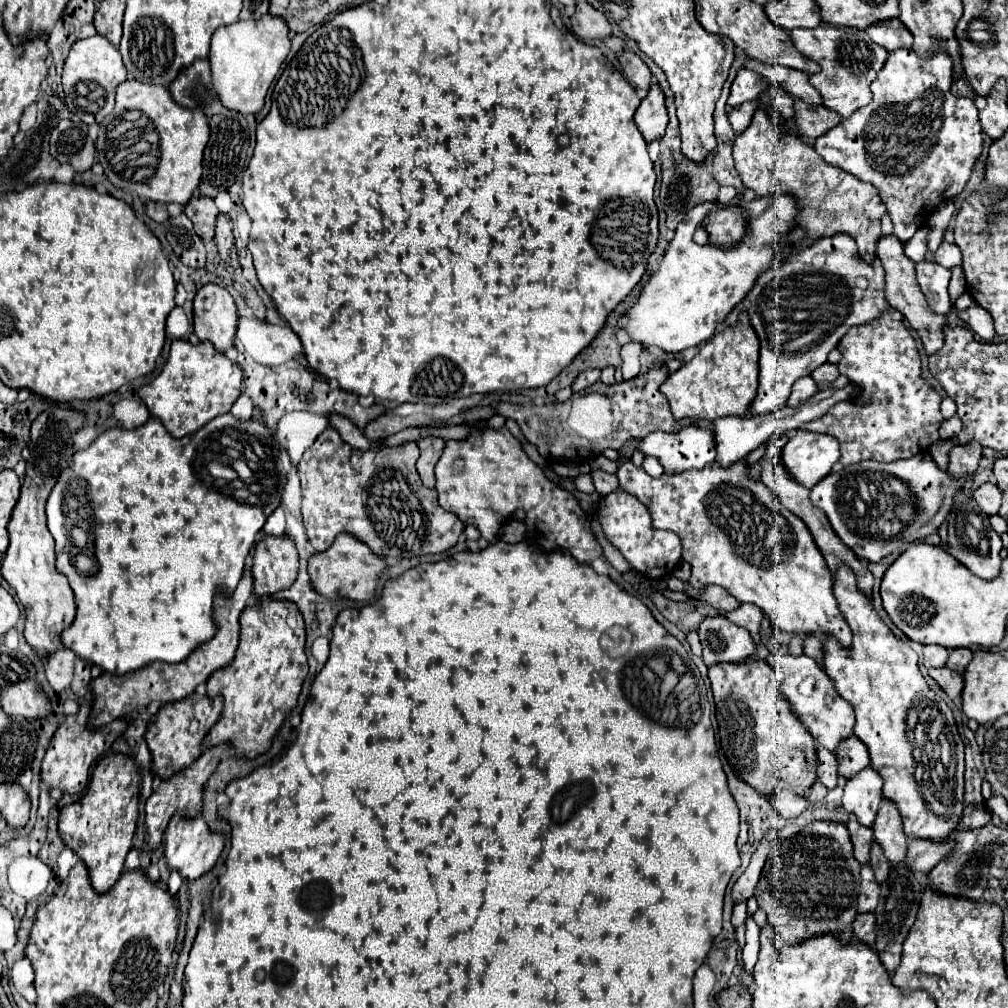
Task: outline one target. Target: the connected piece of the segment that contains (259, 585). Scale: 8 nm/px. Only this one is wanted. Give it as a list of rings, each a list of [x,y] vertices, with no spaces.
[[[265,537],[255,547],[253,557],[253,593],[259,599],[271,597],[281,589],[287,589],[297,579],[299,557],[295,543],[283,537]]]

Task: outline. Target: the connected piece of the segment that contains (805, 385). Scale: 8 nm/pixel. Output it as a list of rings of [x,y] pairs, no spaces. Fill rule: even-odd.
[[[807,375],[805,379],[799,379],[795,385],[793,385],[793,391],[787,399],[787,407],[797,407],[801,403],[805,403],[809,399],[809,395],[815,395],[817,393],[817,383]]]

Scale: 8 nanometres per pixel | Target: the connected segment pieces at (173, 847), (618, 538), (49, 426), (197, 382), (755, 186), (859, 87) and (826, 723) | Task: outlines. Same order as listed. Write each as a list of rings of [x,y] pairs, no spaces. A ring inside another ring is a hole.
[[[197,817],[197,819],[173,819],[173,823],[169,823],[169,827],[165,831],[163,855],[165,855],[167,867],[169,867],[169,871],[177,871],[189,883],[197,881],[205,873],[209,873],[215,867],[221,851],[223,851],[223,835],[211,833],[207,829],[203,817]]]
[[[617,489],[605,495],[599,501],[597,517],[599,517],[605,539],[615,549],[621,551],[621,555],[631,563],[635,571],[645,573],[651,579],[661,579],[675,567],[675,563],[681,561],[681,539],[671,531],[653,529],[649,509],[637,497],[629,495],[627,491]]]
[[[49,407],[41,413],[33,427],[31,427],[31,441],[29,451],[31,457],[27,461],[27,475],[21,487],[21,497],[13,509],[13,517],[9,521],[9,549],[3,557],[3,579],[13,587],[17,599],[25,607],[25,639],[33,647],[39,659],[53,655],[55,651],[63,649],[61,633],[73,623],[75,619],[75,597],[65,579],[55,569],[55,543],[47,529],[45,517],[45,503],[49,491],[53,489],[61,469],[73,457],[73,435],[81,429],[85,415],[73,409],[63,407]]]
[[[179,339],[171,343],[169,359],[163,371],[149,385],[139,389],[139,397],[147,405],[151,417],[157,417],[175,439],[181,439],[201,429],[213,417],[229,413],[231,405],[241,393],[241,385],[243,371],[239,365],[231,363],[223,353],[215,351],[209,341],[193,345]]]
[[[763,109],[755,111],[751,125],[737,135],[733,143],[733,159],[743,185],[751,189],[755,197],[793,195],[793,199],[797,199],[799,215],[795,221],[803,227],[809,241],[827,235],[831,237],[835,233],[847,233],[855,239],[861,259],[867,259],[867,263],[875,259],[875,243],[881,235],[881,217],[887,211],[869,183],[857,181],[857,177],[837,171],[837,167],[829,167],[829,163],[825,163],[817,151],[813,151],[813,147],[803,143],[799,137],[781,137],[775,123],[769,123],[769,115],[765,115]]]
[[[819,25],[815,29],[793,29],[789,37],[795,49],[801,51],[801,55],[819,63],[821,71],[817,75],[811,75],[811,83],[821,93],[823,105],[827,109],[837,111],[845,119],[871,101],[869,85],[885,65],[887,51],[881,51],[881,47],[873,47],[867,31],[849,31],[849,27]]]
[[[783,655],[781,675],[781,695],[789,701],[789,707],[797,715],[799,723],[817,739],[819,745],[835,751],[837,743],[853,733],[853,707],[849,707],[849,703],[845,703],[845,699],[833,691],[829,675],[825,675],[825,671],[817,667],[817,663],[807,655]]]

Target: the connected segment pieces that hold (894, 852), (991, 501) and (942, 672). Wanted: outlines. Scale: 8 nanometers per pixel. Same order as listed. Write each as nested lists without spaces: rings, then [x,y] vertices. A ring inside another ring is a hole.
[[[881,803],[877,819],[873,823],[873,841],[881,845],[887,861],[895,867],[905,859],[907,839],[901,835],[901,817],[897,815],[897,807],[893,803]]]
[[[987,481],[983,485],[979,485],[973,493],[977,505],[981,507],[981,511],[985,511],[985,515],[995,515],[1001,507],[1001,491],[995,487],[993,481]]]
[[[939,667],[939,669],[929,669],[929,677],[937,681],[937,685],[947,693],[949,699],[955,699],[961,695],[961,687],[963,687],[963,677],[947,667]]]

